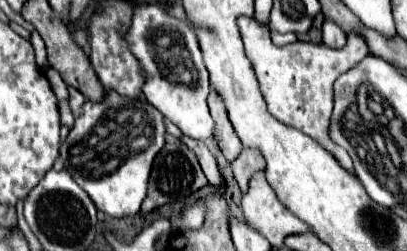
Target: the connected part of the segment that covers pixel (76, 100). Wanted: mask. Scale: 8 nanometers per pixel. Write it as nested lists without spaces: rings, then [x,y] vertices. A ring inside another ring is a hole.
[[[69,87],[69,95],[71,95],[71,99],[69,99],[69,105],[71,105],[71,111],[73,111],[73,115],[77,117],[79,113],[81,113],[81,105],[85,103],[85,97],[75,89],[75,87]]]

